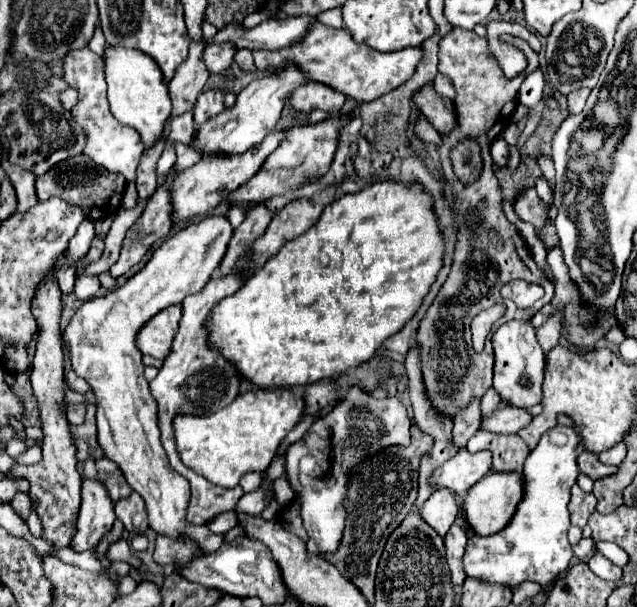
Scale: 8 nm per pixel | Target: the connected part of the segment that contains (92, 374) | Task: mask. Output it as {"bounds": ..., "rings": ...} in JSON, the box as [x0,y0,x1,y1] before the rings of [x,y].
{"bounds":[65,216,233,552],"rings":[[[207,216],[199,224],[179,230],[165,240],[143,270],[131,276],[121,288],[83,302],[65,328],[65,340],[71,344],[73,370],[87,380],[97,398],[99,444],[105,450],[105,456],[123,470],[131,488],[143,496],[149,512],[149,526],[157,534],[171,536],[173,540],[189,538],[201,552],[221,548],[224,535],[214,534],[209,528],[187,520],[191,494],[189,482],[173,472],[161,446],[157,402],[143,376],[143,362],[141,352],[135,346],[135,336],[157,312],[171,304],[181,304],[185,296],[203,290],[213,270],[221,264],[231,236],[233,226],[225,216]]]}

